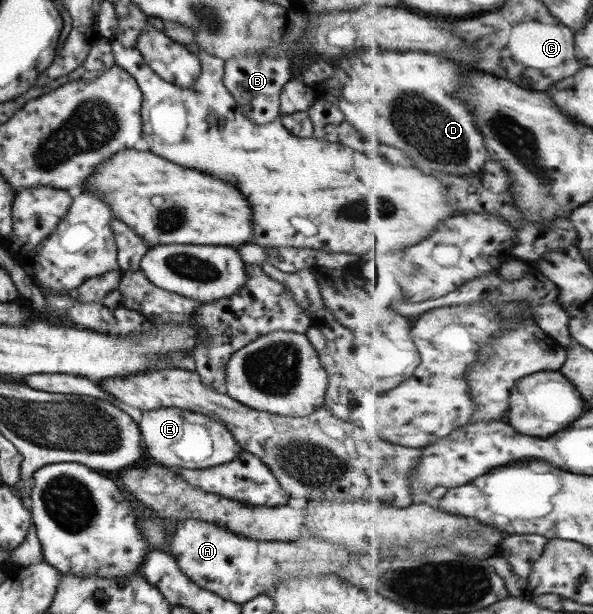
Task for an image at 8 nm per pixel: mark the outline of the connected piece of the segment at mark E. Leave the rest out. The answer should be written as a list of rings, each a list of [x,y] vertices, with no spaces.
[[[175,407],[143,411],[138,428],[145,458],[155,459],[166,468],[205,469],[233,461],[242,451],[231,432],[220,421],[195,411]]]

